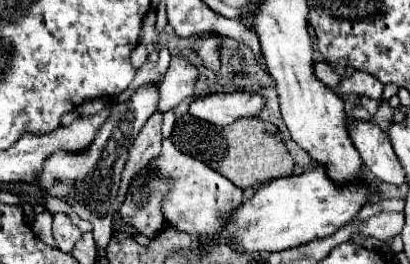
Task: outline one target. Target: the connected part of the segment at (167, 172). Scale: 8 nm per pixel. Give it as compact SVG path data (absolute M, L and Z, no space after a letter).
M163 139L161 153L149 161L147 171L151 171L157 177L171 179L169 193L163 197L163 203L161 203L161 213L169 225L173 225L193 237L209 237L209 235L217 233L223 225L219 215L231 213L245 197L245 191L241 191L229 179L221 177L221 173L209 169L199 159L181 153L171 143L171 139Z

